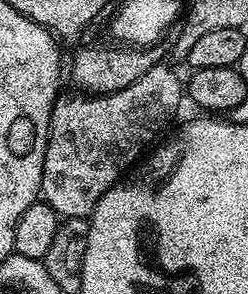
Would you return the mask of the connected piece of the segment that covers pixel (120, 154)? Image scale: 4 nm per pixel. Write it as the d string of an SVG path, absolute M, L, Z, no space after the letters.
M153 65L146 73L142 73L142 77L138 77L138 81L134 81L134 85L121 91L109 95L75 94L61 94L52 106L52 123L48 127L48 144L40 186L43 202L51 205L61 220L88 219L101 197L119 183L125 172L145 154L144 146L171 121L172 114L180 107L182 79L168 67Z

